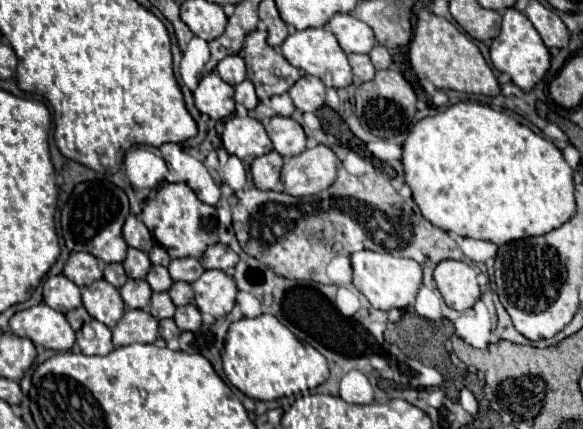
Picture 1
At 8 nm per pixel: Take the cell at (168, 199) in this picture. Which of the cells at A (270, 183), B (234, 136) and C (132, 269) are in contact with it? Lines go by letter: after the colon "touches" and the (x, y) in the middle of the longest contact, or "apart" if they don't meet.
A: apart
B: apart
C: apart

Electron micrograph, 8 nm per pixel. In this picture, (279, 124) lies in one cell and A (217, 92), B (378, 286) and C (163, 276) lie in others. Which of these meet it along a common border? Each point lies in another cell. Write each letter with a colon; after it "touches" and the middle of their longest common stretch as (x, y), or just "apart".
A: apart
B: apart
C: apart

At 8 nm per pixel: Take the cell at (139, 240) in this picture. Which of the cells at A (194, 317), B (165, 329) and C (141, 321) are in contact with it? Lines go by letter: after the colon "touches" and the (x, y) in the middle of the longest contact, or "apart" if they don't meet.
A: apart
B: apart
C: apart

